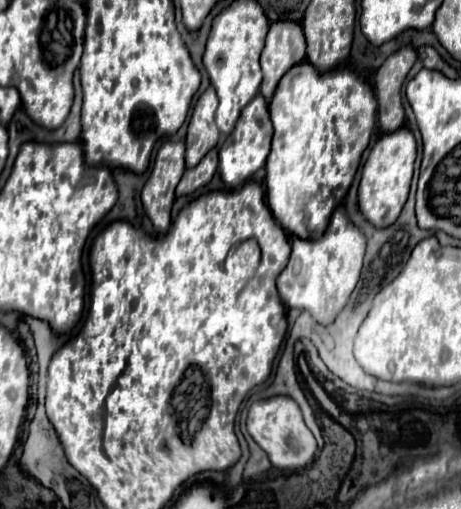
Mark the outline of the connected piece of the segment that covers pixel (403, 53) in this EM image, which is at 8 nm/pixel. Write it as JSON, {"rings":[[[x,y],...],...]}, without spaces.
{"rings":[[[403,47],[393,53],[375,75],[375,95],[379,103],[379,127],[385,133],[393,133],[403,127],[405,111],[401,105],[401,87],[415,63],[415,51]]]}

